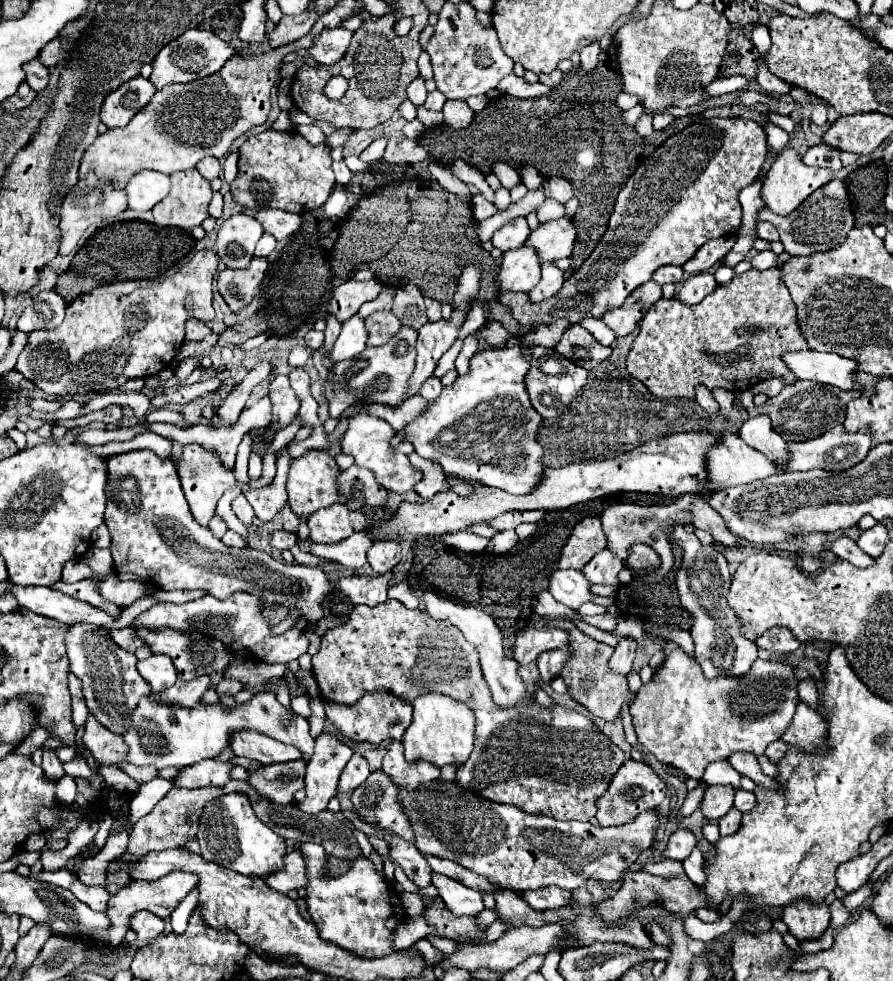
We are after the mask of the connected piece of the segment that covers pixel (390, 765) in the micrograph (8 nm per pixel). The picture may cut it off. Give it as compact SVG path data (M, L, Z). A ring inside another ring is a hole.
M392 742L384 762L382 762L382 770L390 776L390 780L400 786L400 788L408 788L408 792L416 790L420 784L424 782L432 782L440 776L440 768L428 764L428 762L418 762L418 764L408 764L404 760L404 748L402 742Z

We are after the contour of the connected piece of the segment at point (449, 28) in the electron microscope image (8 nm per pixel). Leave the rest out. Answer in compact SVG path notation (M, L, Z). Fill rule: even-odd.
M468 2L444 4L434 36L428 40L426 52L430 54L438 90L448 100L466 100L470 96L486 94L488 90L496 88L498 82L508 76L514 66L514 62L502 52L496 30L482 28L476 22L476 10Z

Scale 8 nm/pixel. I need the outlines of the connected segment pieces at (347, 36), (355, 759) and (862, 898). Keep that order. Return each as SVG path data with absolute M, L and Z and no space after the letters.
M326 28L320 36L316 36L314 46L308 50L308 54L320 64L336 64L340 58L344 58L344 52L348 50L350 40L352 40L350 30L346 28L328 30Z
M354 754L340 776L340 792L338 794L356 790L368 778L368 774L370 774L370 770L368 770L368 762L364 760L364 756Z
M866 882L862 888L858 888L856 892L852 892L852 894L846 894L844 898L842 898L842 904L844 904L844 908L850 912L850 914L854 914L864 902L866 902L866 898L872 894L872 888L874 888L874 884L870 884L870 882Z

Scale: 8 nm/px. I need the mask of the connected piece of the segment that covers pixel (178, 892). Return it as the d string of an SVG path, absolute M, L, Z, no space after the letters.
M170 872L168 876L162 876L162 878L154 880L154 882L146 882L146 880L130 882L118 894L110 896L108 910L106 910L106 916L112 922L112 926L108 930L108 934L110 934L110 946L118 946L122 942L122 938L130 930L130 918L132 918L134 912L148 910L148 912L154 912L160 918L170 918L170 914L174 912L174 908L188 896L188 892L192 888L196 888L196 884L198 884L198 876L194 876L190 872Z

